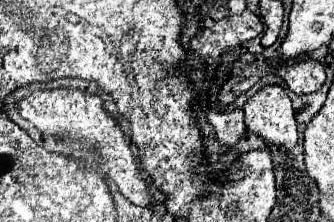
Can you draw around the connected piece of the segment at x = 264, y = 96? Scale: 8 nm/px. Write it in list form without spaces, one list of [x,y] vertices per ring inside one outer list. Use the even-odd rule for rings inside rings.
[[[265,86],[251,96],[245,106],[247,130],[259,134],[265,142],[293,148],[297,144],[297,124],[289,96],[281,86]]]

